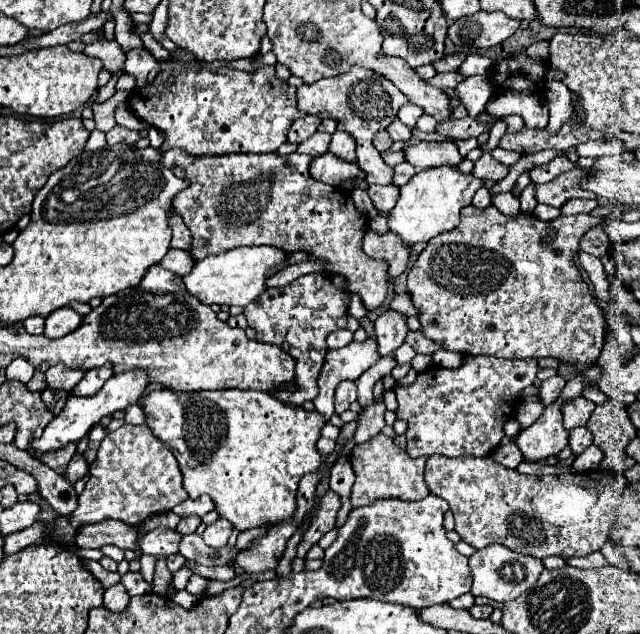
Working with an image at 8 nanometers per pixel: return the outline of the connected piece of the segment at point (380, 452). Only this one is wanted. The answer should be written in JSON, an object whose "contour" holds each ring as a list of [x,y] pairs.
{"contour":[[[383,433],[375,435],[373,439],[359,443],[353,447],[349,457],[353,471],[355,471],[355,483],[351,487],[351,507],[359,509],[365,505],[371,505],[381,499],[401,499],[401,501],[421,501],[429,495],[429,489],[423,481],[423,467],[427,457],[409,457],[405,449],[397,447],[393,439],[385,437]]]}

